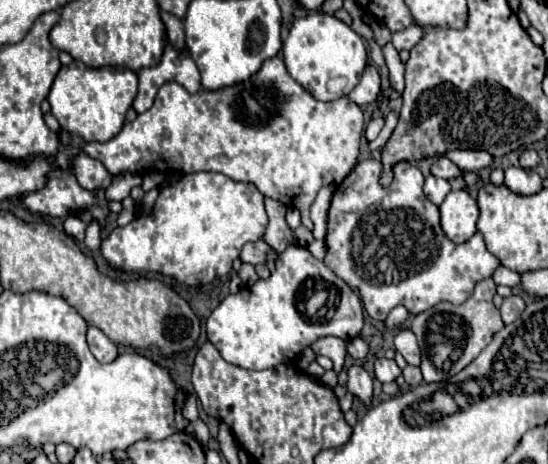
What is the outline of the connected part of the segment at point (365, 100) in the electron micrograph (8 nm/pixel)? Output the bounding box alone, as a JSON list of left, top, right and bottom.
[348,64,380,106]

